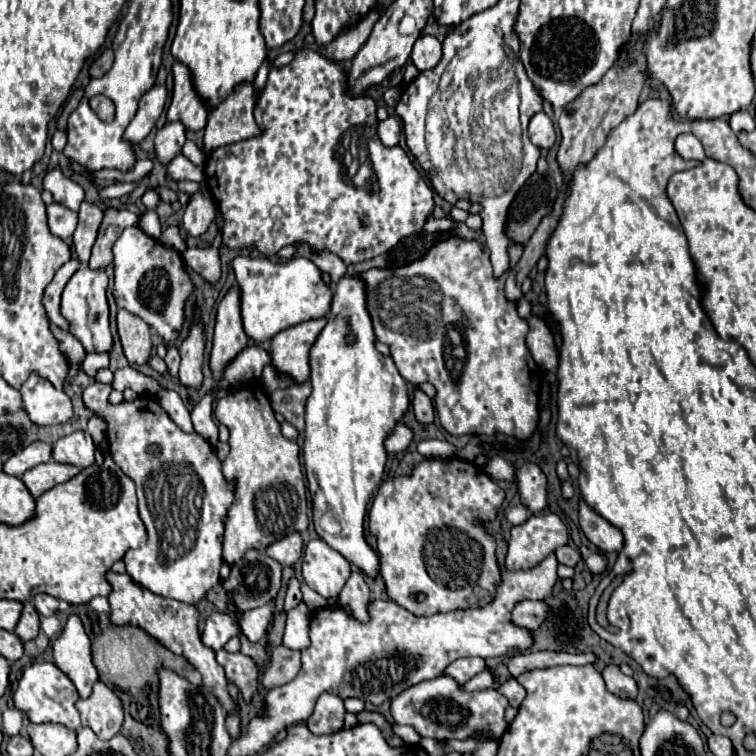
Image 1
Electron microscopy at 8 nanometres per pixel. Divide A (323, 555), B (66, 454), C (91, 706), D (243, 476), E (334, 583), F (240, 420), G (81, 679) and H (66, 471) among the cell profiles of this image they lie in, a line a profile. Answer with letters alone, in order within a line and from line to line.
A E
B
C
D F
G
H

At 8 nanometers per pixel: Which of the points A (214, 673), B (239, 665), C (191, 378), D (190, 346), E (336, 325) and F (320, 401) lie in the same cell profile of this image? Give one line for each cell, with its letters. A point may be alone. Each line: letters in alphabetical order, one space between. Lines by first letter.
A
B
C D
E F

